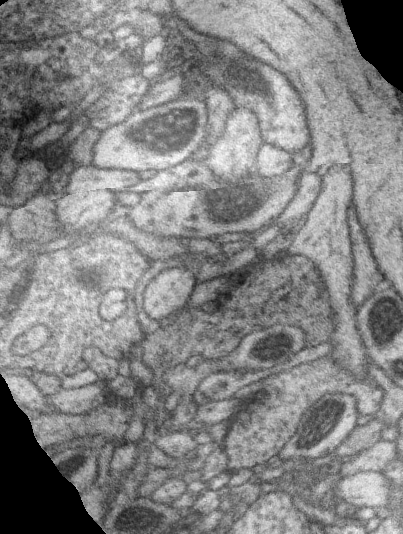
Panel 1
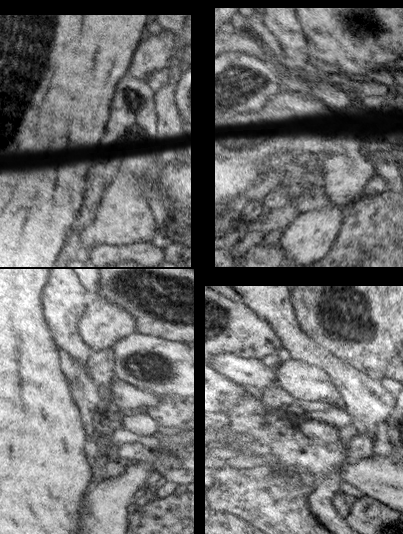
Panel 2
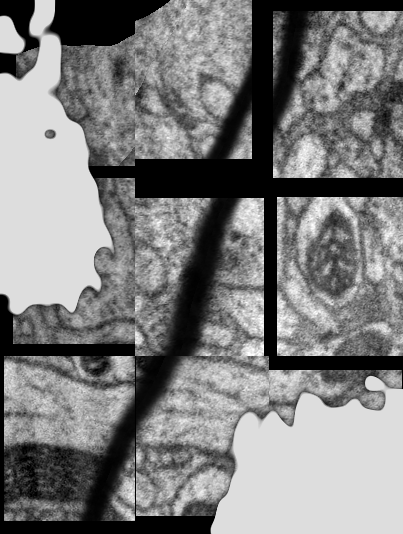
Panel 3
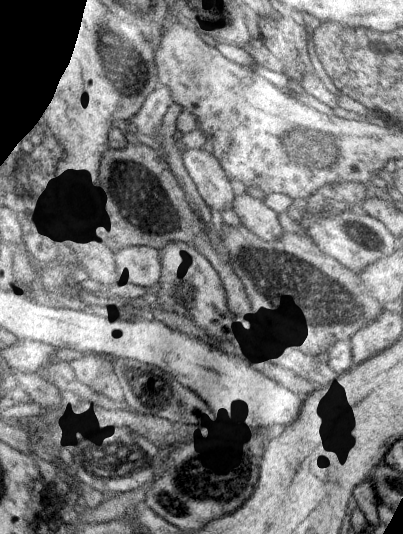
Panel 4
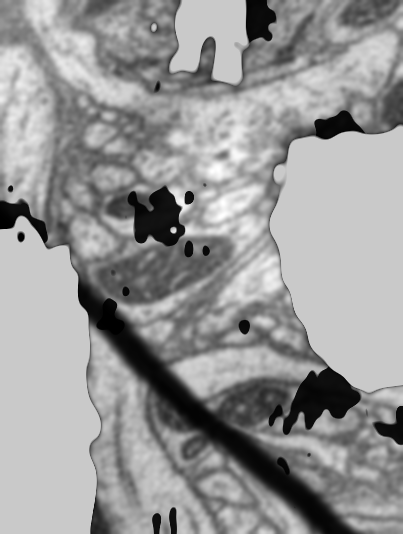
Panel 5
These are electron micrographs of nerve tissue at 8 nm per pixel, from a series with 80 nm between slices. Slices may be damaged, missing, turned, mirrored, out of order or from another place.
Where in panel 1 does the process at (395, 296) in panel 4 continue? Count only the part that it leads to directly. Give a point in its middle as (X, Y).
(233, 157)

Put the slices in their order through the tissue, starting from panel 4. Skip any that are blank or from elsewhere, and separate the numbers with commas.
4, 5, 2, 1, 3

